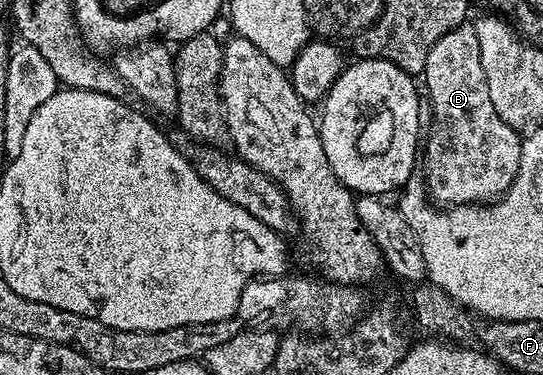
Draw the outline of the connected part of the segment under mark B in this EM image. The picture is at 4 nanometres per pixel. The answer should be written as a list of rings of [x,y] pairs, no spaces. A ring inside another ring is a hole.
[[[463,23],[445,33],[428,51],[428,63],[424,74],[426,89],[430,92],[430,105],[434,108],[434,117],[438,120],[438,129],[424,145],[424,180],[431,202],[442,207],[456,205],[477,205],[493,203],[506,196],[518,174],[522,158],[523,138],[519,130],[512,128],[492,107],[492,98],[488,95],[488,83],[484,79],[484,63],[480,63],[480,39],[474,25]]]

